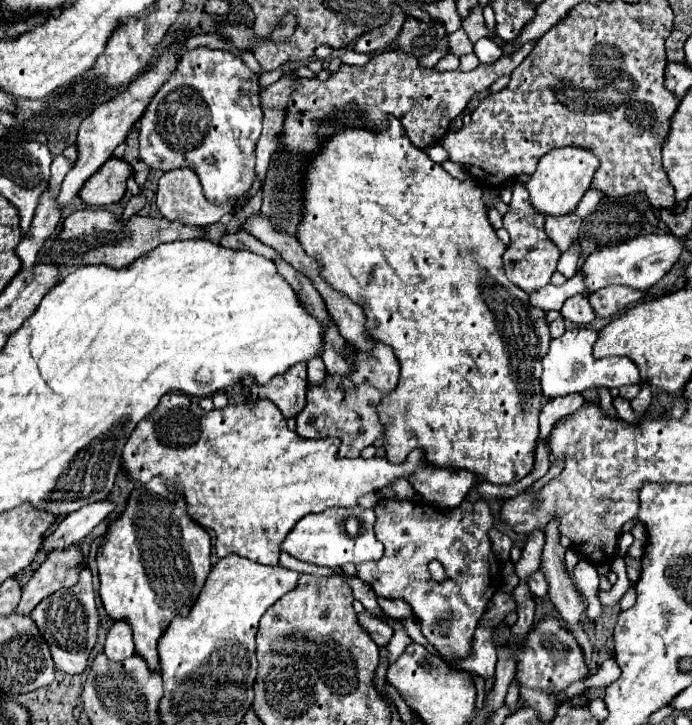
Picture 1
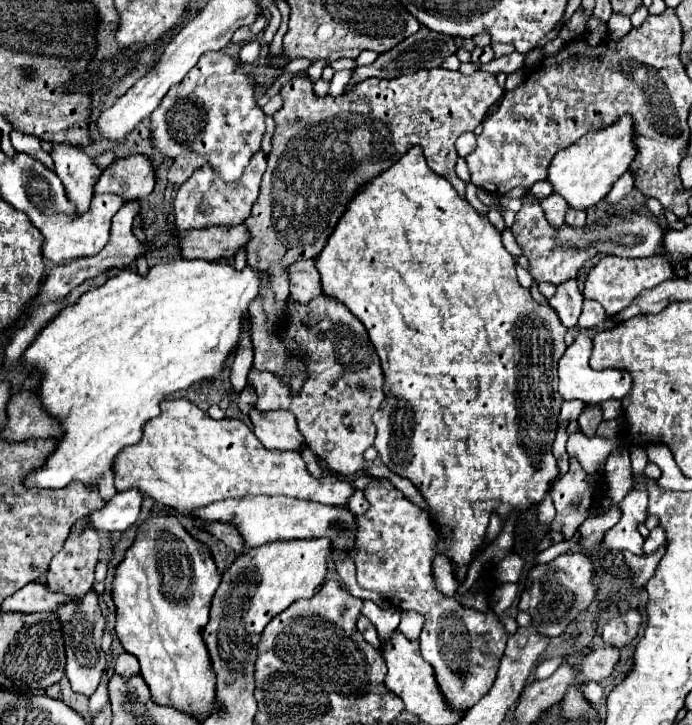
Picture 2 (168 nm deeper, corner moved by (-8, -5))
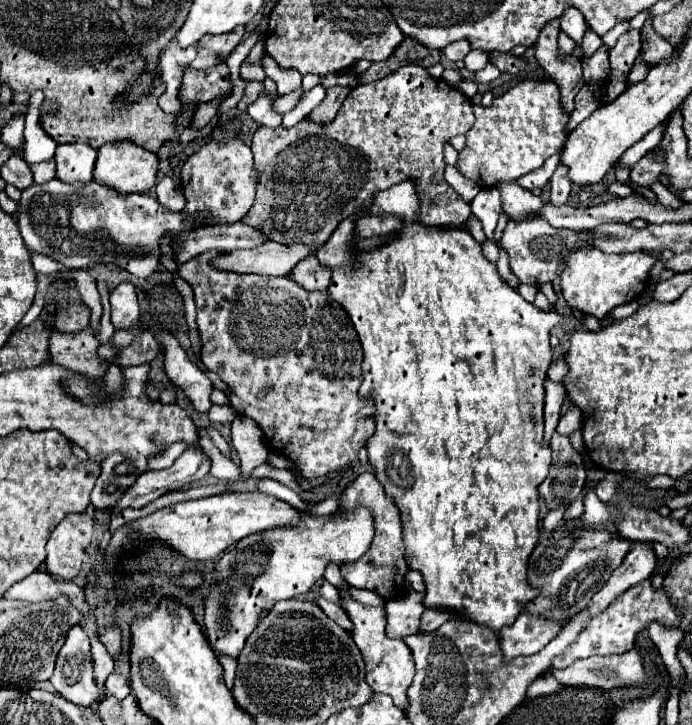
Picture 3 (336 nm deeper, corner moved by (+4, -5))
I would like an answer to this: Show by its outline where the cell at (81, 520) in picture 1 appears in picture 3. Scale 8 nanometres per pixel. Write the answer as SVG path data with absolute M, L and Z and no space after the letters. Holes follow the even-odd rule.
M192 450L184 452L176 458L176 462L170 468L148 470L140 474L136 482L124 490L120 500L106 512L118 514L124 508L142 508L170 490L178 490L190 482L202 480L208 474L208 470L210 462L208 458L204 458L204 454L192 454Z

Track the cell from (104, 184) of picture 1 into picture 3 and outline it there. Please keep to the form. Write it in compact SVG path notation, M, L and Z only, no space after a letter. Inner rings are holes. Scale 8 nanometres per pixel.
M120 142L120 144L98 148L94 180L108 188L114 188L120 194L148 192L156 186L156 170L158 170L158 158L154 152L136 146L134 142Z

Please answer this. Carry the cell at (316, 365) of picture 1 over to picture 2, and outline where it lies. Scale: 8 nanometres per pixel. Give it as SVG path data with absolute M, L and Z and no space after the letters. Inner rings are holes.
M314 260L290 266L290 294L296 302L308 302L320 294L320 272Z

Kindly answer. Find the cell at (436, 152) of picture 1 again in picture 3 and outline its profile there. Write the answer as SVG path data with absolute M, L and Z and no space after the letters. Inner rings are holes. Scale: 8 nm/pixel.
M446 166L444 178L446 178L446 182L464 198L464 202L468 202L468 204L470 204L470 202L474 200L474 196L482 190L480 186L472 184L472 180L468 180L464 174L460 174L454 166Z

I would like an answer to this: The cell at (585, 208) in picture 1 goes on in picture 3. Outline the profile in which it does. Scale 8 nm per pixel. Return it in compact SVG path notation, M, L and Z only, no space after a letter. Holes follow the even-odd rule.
M662 124L656 126L654 130L650 130L650 134L646 134L640 142L636 142L636 144L624 154L624 158L620 158L620 164L632 168L642 156L646 156L646 154L660 142L660 134L662 134L662 132L664 132L664 126L662 126Z

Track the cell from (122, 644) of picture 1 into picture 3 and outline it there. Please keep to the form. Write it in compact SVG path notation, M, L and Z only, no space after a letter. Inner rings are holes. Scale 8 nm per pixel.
M112 672L106 680L106 692L116 696L116 698L126 698L130 694L130 686L128 686L128 680L118 674L118 672Z

